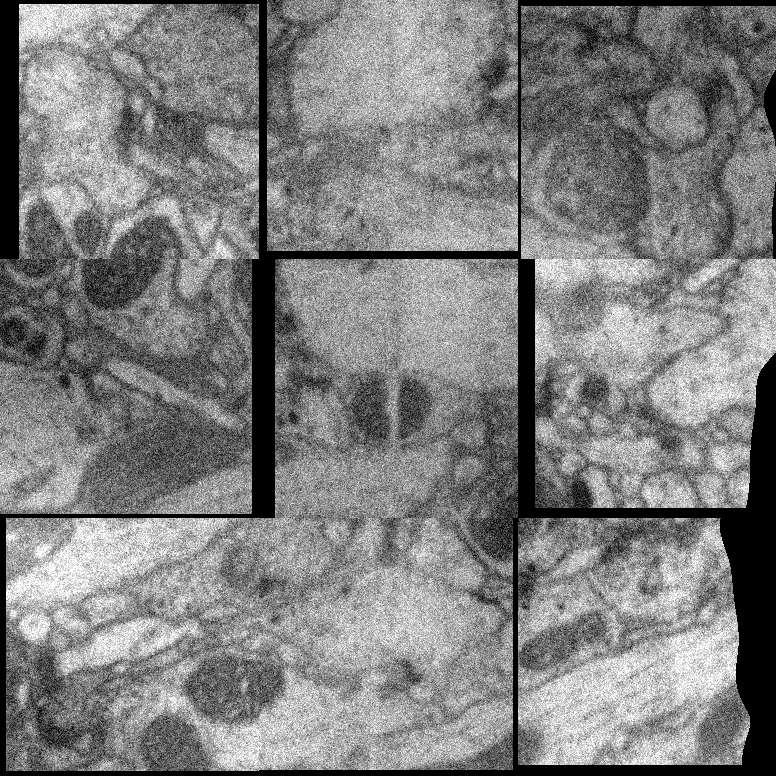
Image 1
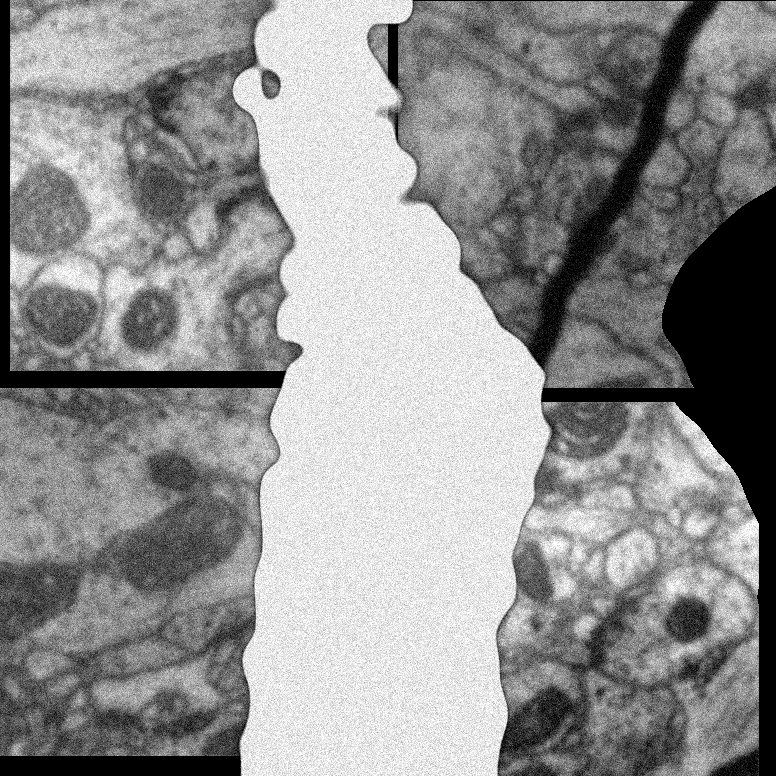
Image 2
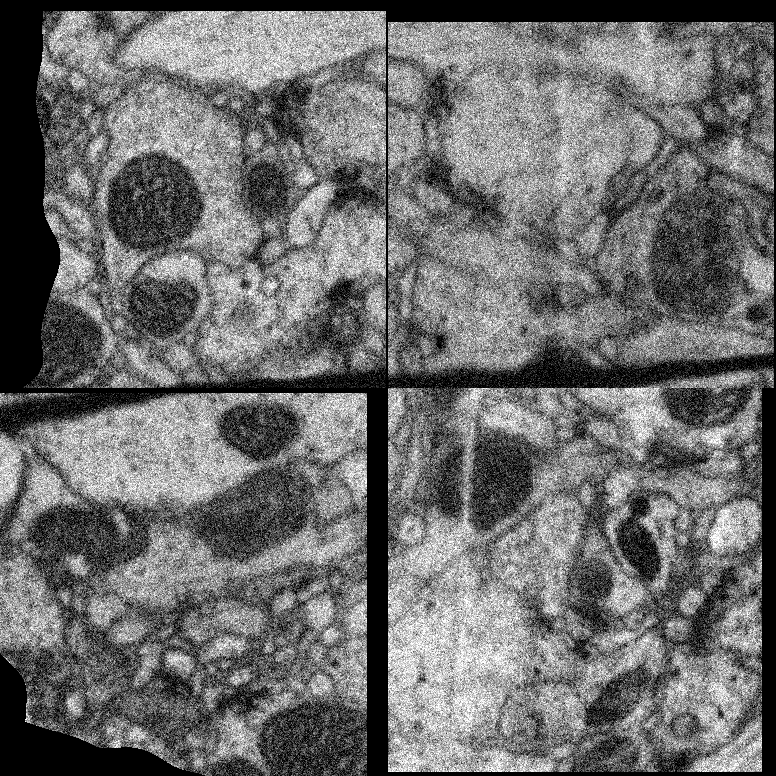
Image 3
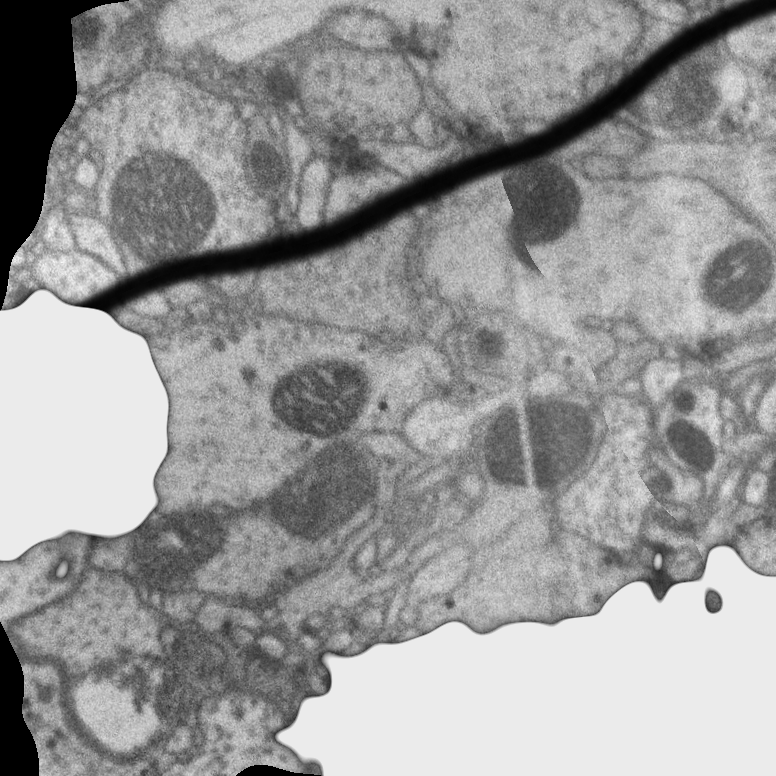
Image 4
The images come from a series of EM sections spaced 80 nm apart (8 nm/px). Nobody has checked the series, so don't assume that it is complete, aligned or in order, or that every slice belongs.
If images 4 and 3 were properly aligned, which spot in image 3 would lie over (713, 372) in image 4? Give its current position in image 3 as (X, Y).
(673, 480)

